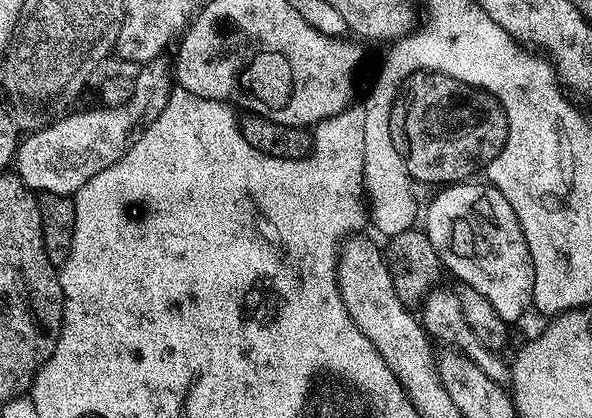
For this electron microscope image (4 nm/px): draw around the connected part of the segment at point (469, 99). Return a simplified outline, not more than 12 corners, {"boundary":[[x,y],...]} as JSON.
{"boundary":[[415,71],[387,124],[418,184],[488,168],[507,141],[501,102]]}

